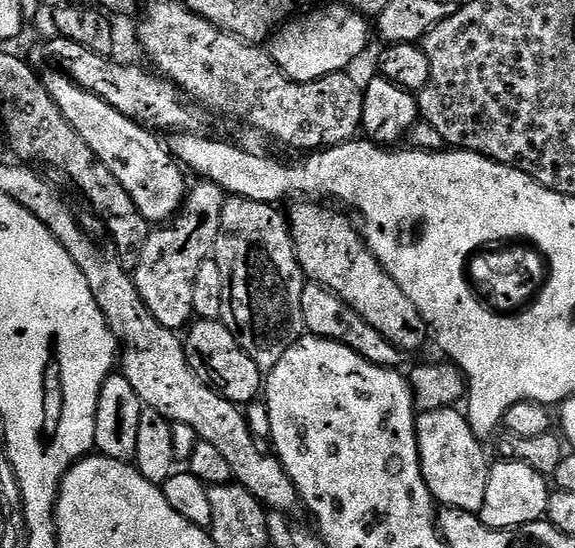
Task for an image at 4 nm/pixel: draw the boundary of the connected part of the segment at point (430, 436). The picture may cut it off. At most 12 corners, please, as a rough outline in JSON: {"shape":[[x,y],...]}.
{"shape":[[455,407],[415,420],[436,504],[478,513],[489,458]]}

